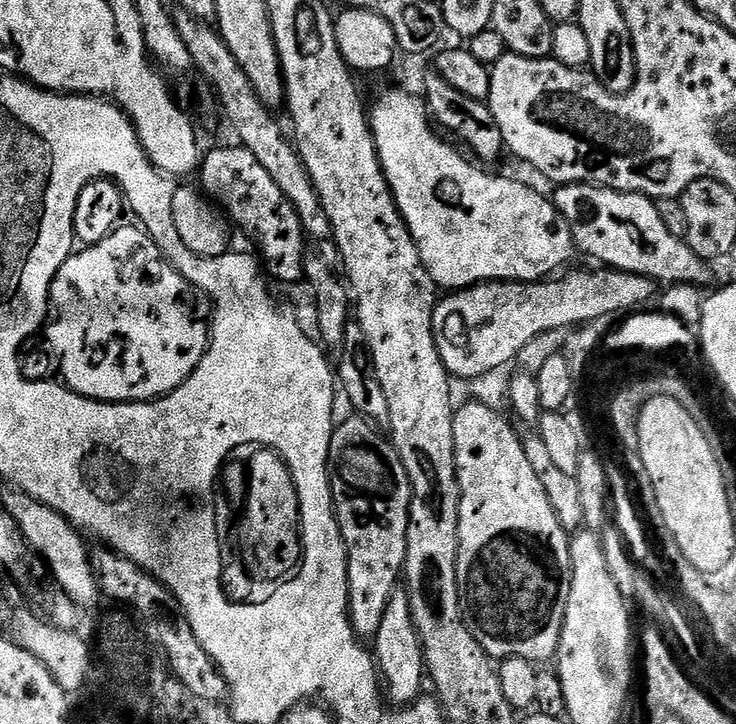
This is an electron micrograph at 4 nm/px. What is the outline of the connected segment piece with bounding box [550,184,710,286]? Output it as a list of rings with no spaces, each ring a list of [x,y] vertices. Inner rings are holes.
[[[562,184],[555,191],[550,199],[559,210],[560,217],[568,223],[573,245],[586,255],[601,260],[604,263],[601,265],[618,272],[647,276],[664,286],[703,286],[707,280],[709,282],[709,265],[695,256],[681,237],[666,230],[666,222],[658,218],[653,197],[643,196],[640,192],[599,188],[597,184]]]

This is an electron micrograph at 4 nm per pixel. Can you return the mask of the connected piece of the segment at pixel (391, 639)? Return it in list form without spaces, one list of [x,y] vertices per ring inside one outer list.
[[[397,590],[390,598],[390,602],[386,606],[386,614],[382,614],[382,626],[378,626],[374,643],[376,643],[374,659],[387,699],[396,706],[411,704],[421,695],[420,687],[426,684],[426,665],[424,647],[420,641],[418,630],[414,626],[407,591]]]

